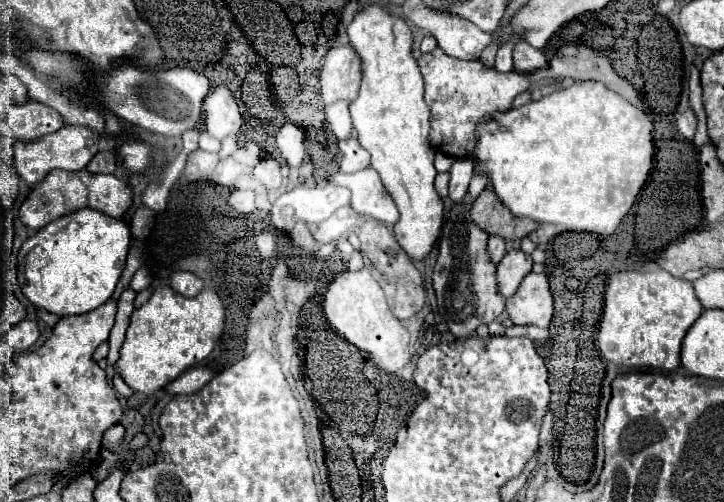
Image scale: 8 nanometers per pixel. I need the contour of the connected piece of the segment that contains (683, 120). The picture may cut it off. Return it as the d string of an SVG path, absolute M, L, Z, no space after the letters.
M686 110L684 114L678 116L676 126L678 126L678 132L680 132L682 138L694 140L694 134L696 134L696 114L692 110Z

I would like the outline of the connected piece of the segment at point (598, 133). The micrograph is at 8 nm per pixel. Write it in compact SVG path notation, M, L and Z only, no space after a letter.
M574 82L570 88L560 88L556 92L552 92L550 96L540 98L538 102L530 102L526 106L520 108L510 108L506 112L494 112L494 116L484 116L478 126L476 126L476 136L478 136L478 144L474 148L474 168L486 176L488 184L494 188L494 194L498 196L498 200L518 218L530 218L534 222L548 222L548 224L562 224L566 230L576 230L576 232L594 232L600 236L610 236L620 220L628 214L628 210L632 208L640 188L644 186L648 172L652 168L652 156L654 156L654 144L652 144L652 120L650 116L640 110L638 106L630 104L628 100L624 100L620 94L616 94L614 90L608 90L604 84L600 82Z

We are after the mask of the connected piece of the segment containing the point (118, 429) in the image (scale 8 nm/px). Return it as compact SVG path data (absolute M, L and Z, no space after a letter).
M116 424L112 426L110 430L104 432L104 440L102 440L102 448L114 452L122 442L124 442L124 434L126 434L126 428L122 424Z

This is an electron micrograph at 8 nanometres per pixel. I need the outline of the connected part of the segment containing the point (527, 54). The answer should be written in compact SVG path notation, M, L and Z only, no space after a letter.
M518 42L514 48L514 70L516 72L532 72L532 70L540 70L546 68L546 56L542 54L542 50L530 46L528 42Z

